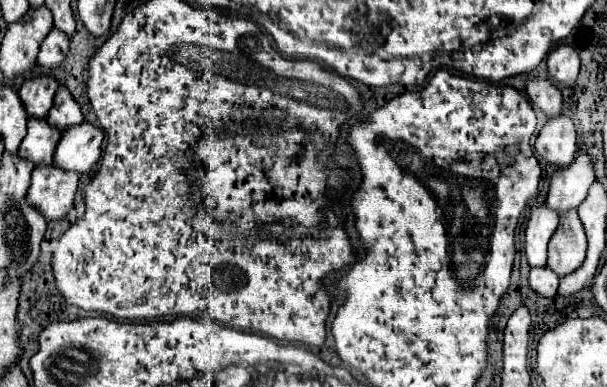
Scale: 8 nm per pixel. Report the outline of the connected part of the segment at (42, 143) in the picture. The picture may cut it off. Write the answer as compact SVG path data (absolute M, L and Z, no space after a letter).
M30 120L28 134L20 144L18 156L32 162L34 168L48 166L52 164L52 156L58 140L60 140L60 132L48 126L46 120Z

